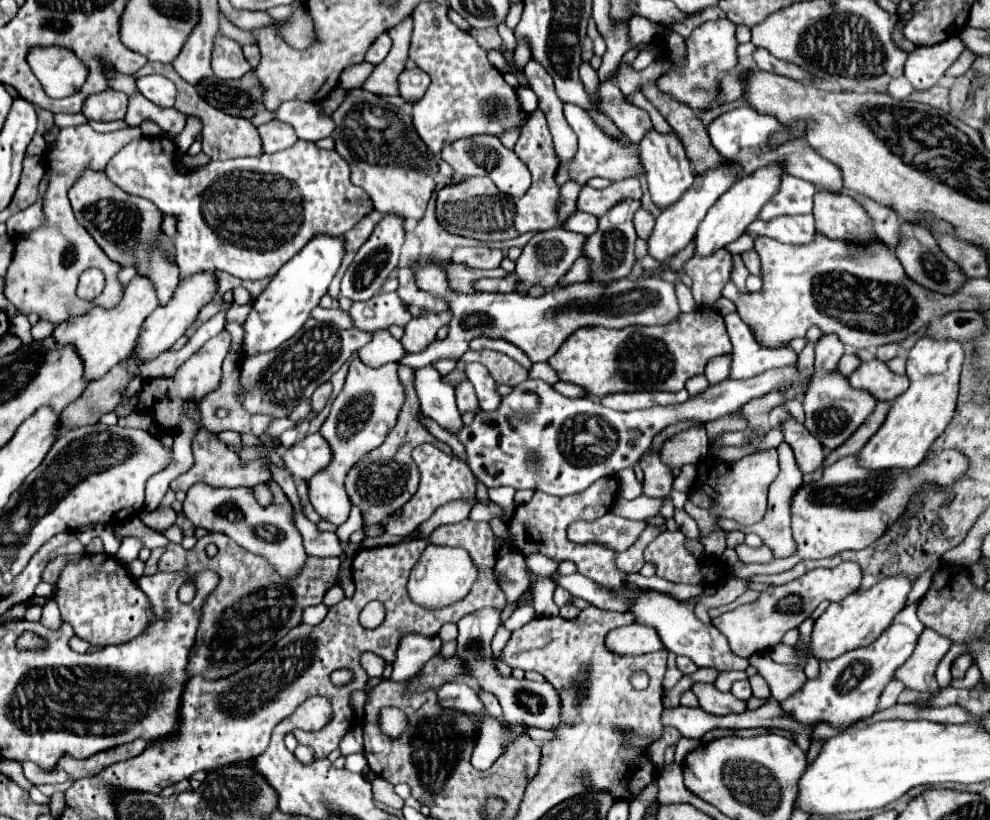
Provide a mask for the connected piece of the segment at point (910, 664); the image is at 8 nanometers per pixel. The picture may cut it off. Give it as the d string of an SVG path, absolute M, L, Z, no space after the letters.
M925 628L913 656L897 670L895 678L901 680L911 690L937 692L939 688L935 680L935 668L949 650L949 646L951 646L949 638Z

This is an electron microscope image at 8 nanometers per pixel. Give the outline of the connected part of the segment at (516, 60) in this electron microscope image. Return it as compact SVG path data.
M521 40L521 42L517 42L517 50L513 54L513 64L523 68L527 64L527 60L531 60L531 52L529 52L529 46Z

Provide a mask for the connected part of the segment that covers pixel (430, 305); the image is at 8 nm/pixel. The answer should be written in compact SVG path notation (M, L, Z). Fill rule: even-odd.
M413 266L399 268L397 278L399 278L397 294L413 316L421 316L423 312L443 312L445 310L445 300L437 300L437 296L429 296L429 292L417 288Z

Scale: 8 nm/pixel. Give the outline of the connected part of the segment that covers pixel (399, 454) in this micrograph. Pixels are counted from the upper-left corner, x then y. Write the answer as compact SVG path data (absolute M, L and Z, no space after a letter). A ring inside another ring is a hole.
M399 364L399 378L407 390L407 400L401 408L399 420L395 424L395 428L389 432L387 440L375 448L373 452L365 454L347 474L345 478L345 490L349 494L351 504L357 504L363 512L363 522L365 524L373 524L373 522L383 522L389 514L393 514L397 508L401 508L415 492L419 486L419 472L417 472L417 464L413 464L411 460L411 450L423 442L433 442L435 446L439 446L439 450L451 454L451 448L437 440L427 426L421 424L419 416L421 416L421 408L417 404L417 392L413 388L413 376L415 370L413 368L405 368L403 364Z

